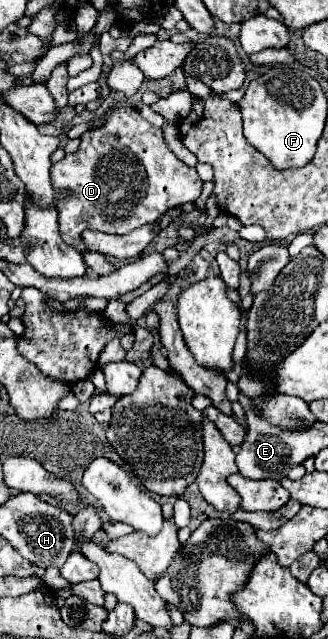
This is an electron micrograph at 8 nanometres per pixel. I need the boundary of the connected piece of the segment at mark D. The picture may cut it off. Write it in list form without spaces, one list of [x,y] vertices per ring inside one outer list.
[[[123,106],[107,112],[105,126],[97,130],[87,130],[81,136],[79,150],[67,154],[61,162],[51,166],[51,184],[55,184],[55,194],[67,192],[65,198],[57,200],[59,212],[59,234],[63,242],[71,248],[83,252],[81,230],[93,228],[105,234],[125,236],[131,230],[159,220],[167,210],[183,206],[185,202],[195,202],[201,194],[203,180],[197,176],[195,168],[185,166],[165,144],[161,128],[153,128],[135,108]]]

